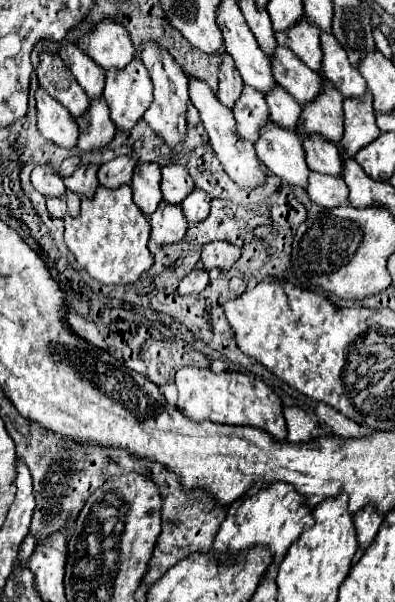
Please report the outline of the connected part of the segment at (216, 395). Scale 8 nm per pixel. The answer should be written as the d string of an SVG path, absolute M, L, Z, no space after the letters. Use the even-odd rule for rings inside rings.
M183 367L175 375L175 383L179 389L177 409L191 421L207 419L213 423L227 423L227 425L251 425L267 431L277 441L285 441L287 427L281 409L281 399L263 381L247 373L235 373L235 371L213 373L211 369Z

